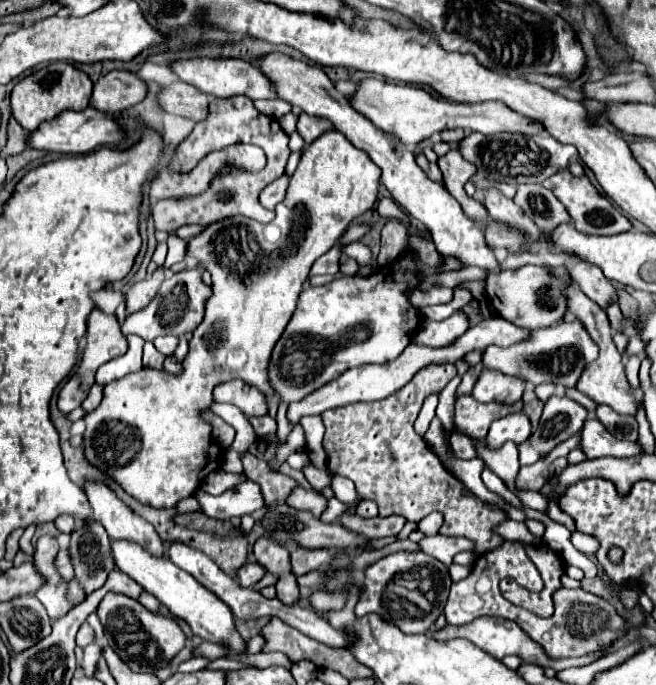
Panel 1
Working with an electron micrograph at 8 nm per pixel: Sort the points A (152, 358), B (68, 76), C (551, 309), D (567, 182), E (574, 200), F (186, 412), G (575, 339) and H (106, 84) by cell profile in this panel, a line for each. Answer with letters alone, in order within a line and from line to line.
A
B
C
D E
F
G
H

